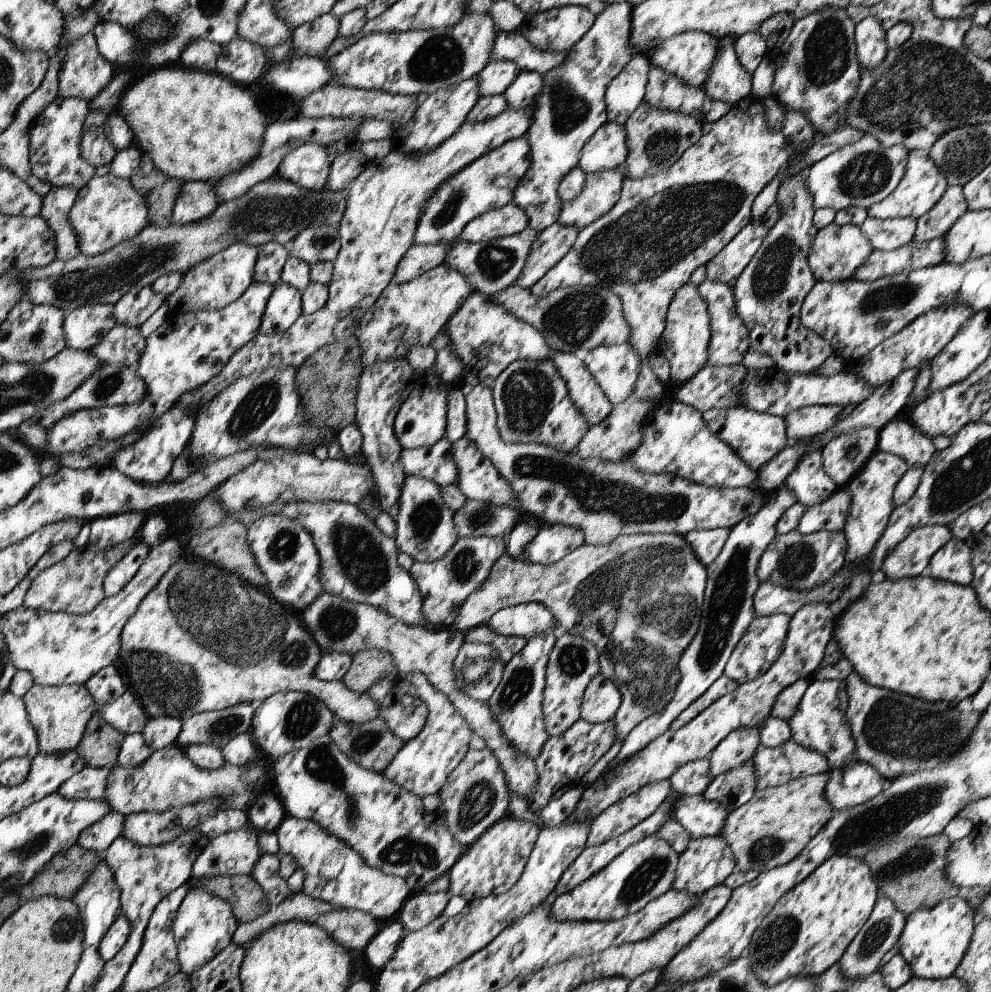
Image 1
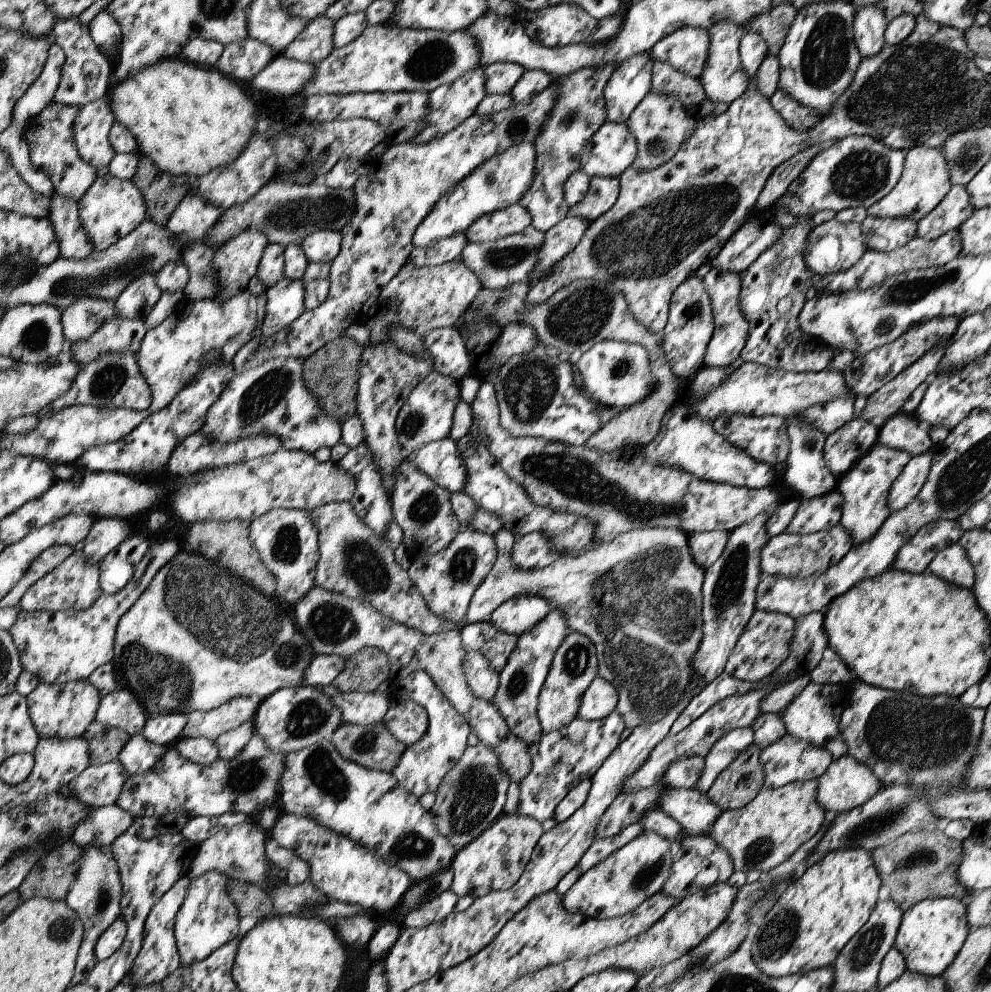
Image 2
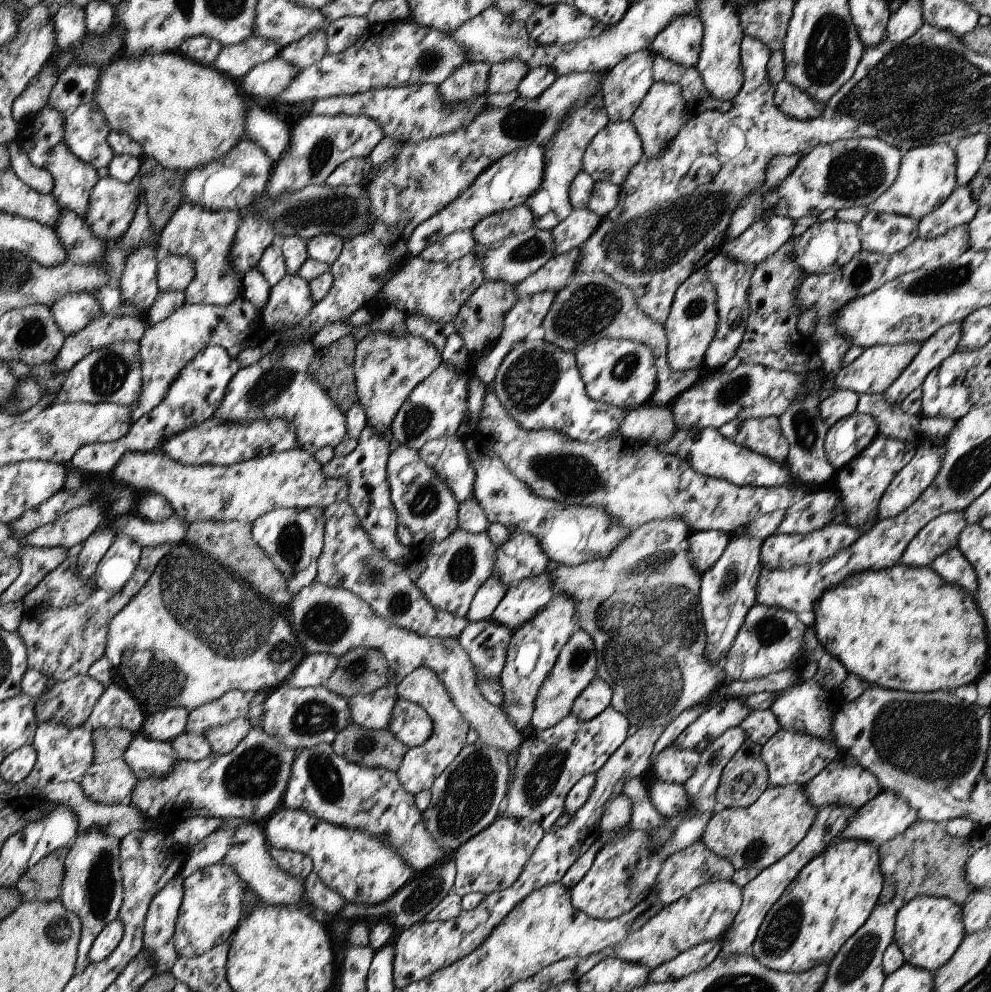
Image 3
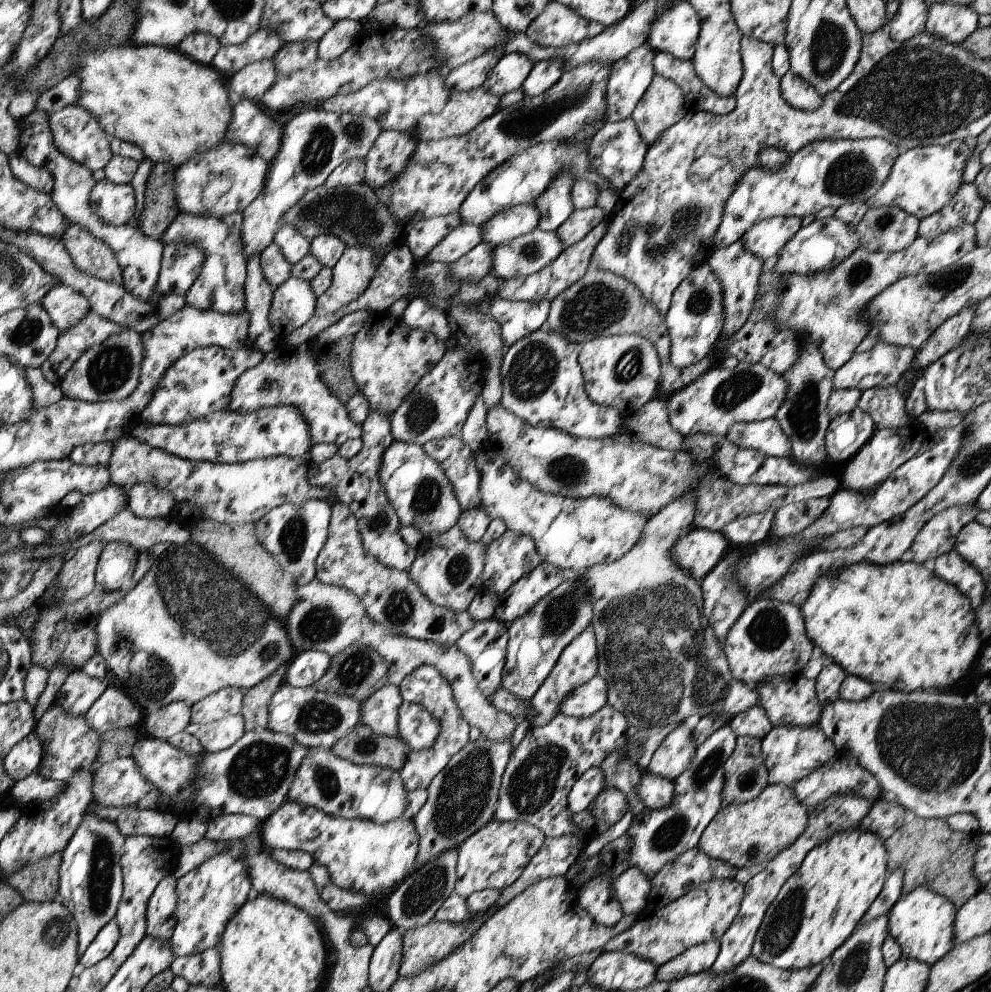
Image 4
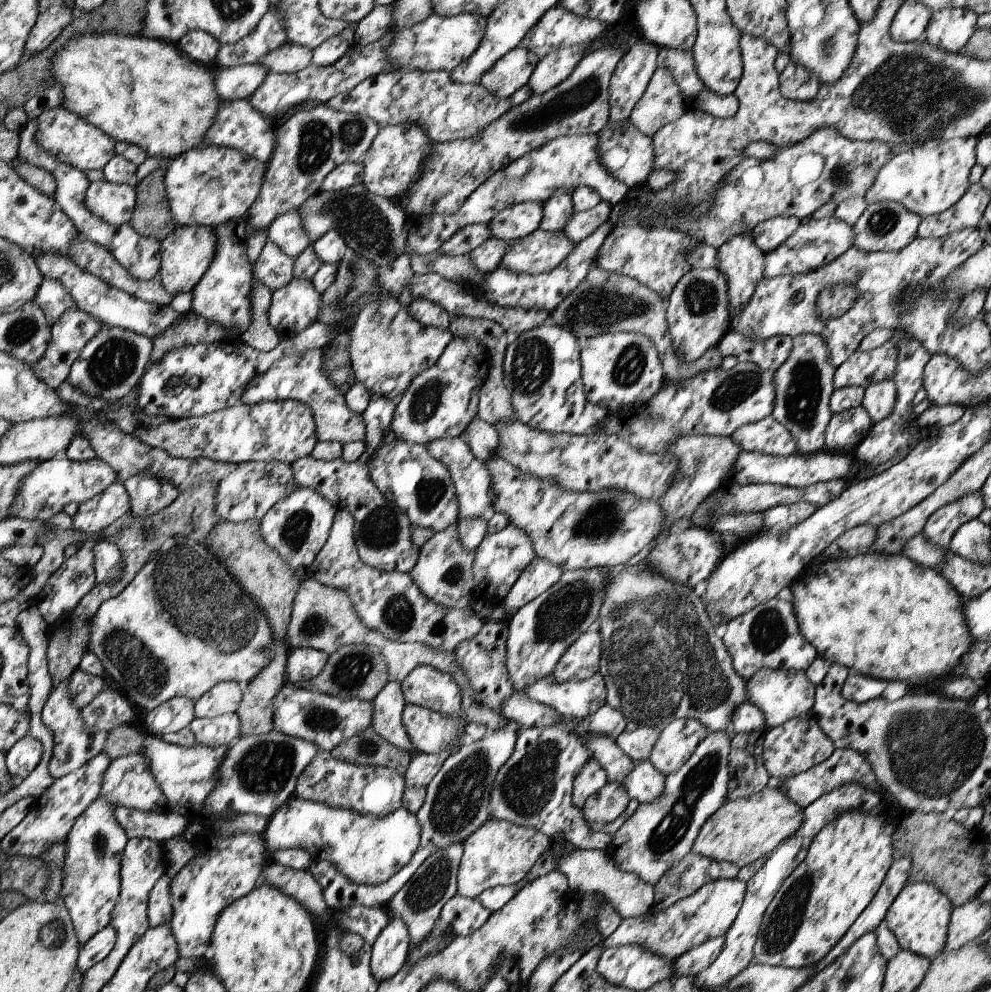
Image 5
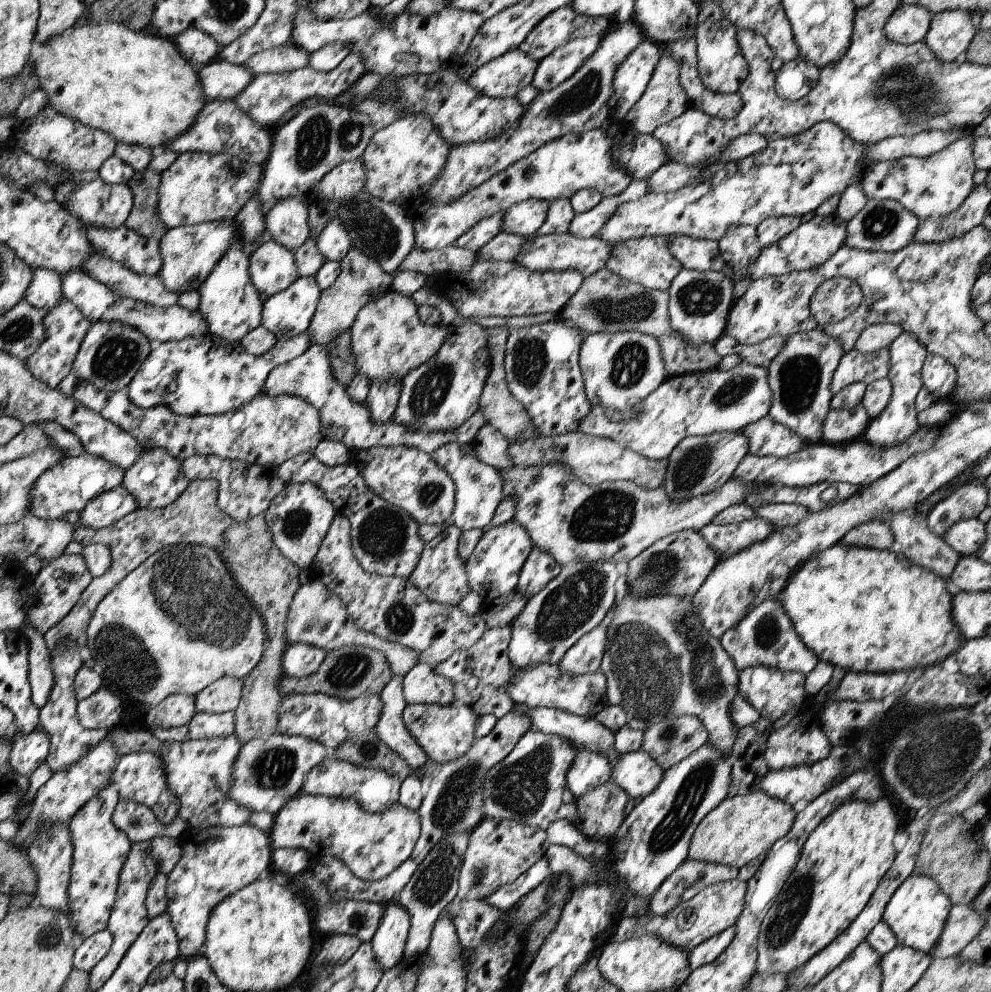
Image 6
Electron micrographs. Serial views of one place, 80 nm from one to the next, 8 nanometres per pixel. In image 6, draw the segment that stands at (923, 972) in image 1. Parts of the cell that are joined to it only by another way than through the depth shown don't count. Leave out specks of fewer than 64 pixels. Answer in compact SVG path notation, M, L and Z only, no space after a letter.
M912 874L893 892L883 914L883 921L892 929L900 945L930 954L942 934L953 904L935 879Z

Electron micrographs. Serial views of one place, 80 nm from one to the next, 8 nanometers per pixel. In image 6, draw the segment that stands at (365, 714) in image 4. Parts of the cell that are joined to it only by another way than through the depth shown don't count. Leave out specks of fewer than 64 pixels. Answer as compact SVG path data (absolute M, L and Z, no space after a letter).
M393 676L379 697L383 701L382 716L375 726L376 734L392 750L403 756L414 774L429 759L423 747L407 729L403 718L406 699L403 697L403 676Z

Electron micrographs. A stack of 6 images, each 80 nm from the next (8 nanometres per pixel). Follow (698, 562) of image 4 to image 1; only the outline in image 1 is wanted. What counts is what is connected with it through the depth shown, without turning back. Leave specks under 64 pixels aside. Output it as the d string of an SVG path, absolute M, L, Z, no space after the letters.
M729 528L700 529L690 531L683 537L693 548L697 559L708 566L720 554L724 543L729 535Z

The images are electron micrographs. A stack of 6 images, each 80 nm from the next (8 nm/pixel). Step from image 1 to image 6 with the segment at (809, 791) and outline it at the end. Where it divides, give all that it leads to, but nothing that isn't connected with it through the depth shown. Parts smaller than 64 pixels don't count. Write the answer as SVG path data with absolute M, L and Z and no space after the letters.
M764 791L728 796L696 827L687 858L742 868L754 858L766 854L777 840L785 837L790 832L796 815L791 804Z

